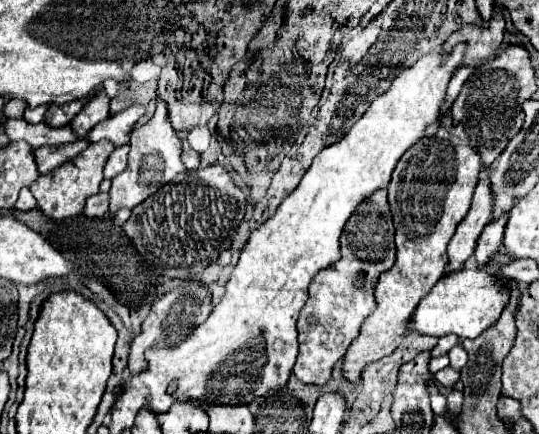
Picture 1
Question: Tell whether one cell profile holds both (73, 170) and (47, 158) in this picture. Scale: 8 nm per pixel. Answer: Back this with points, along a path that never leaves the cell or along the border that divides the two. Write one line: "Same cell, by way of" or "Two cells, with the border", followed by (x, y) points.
Two cells, with the border (41, 174), (47, 175), (54, 172), (60, 165), (73, 161), (91, 145), (91, 142)

